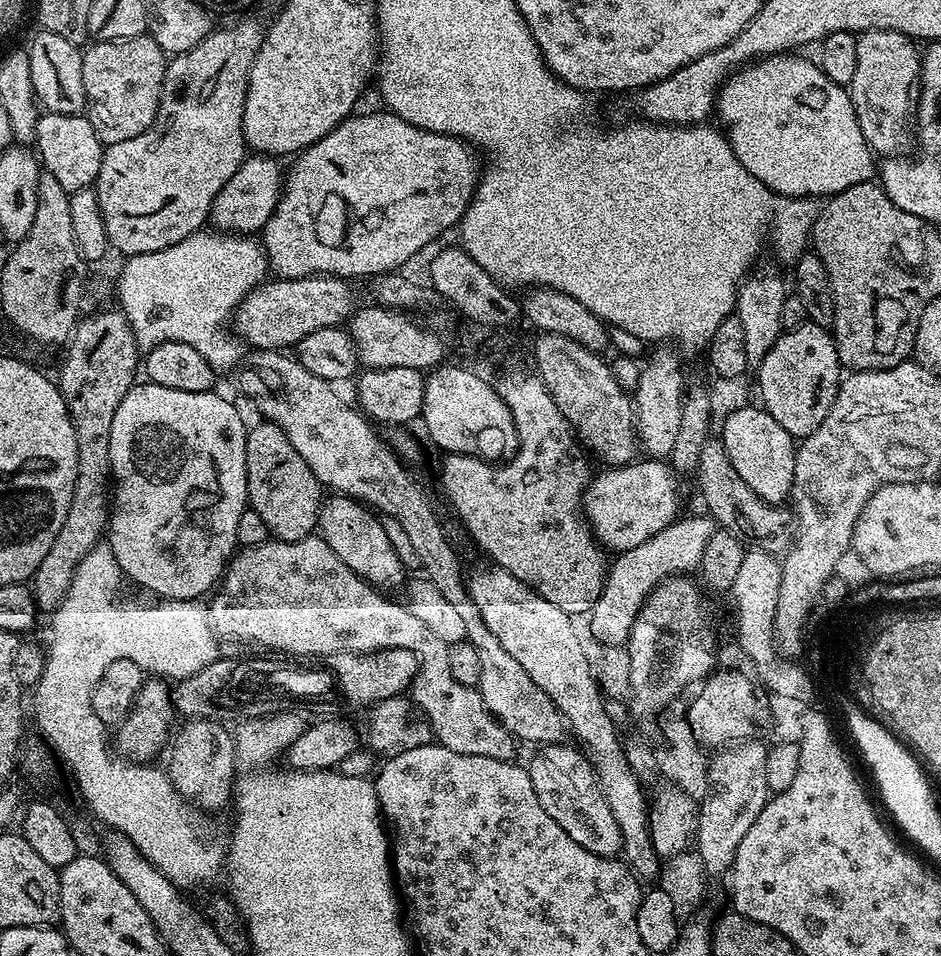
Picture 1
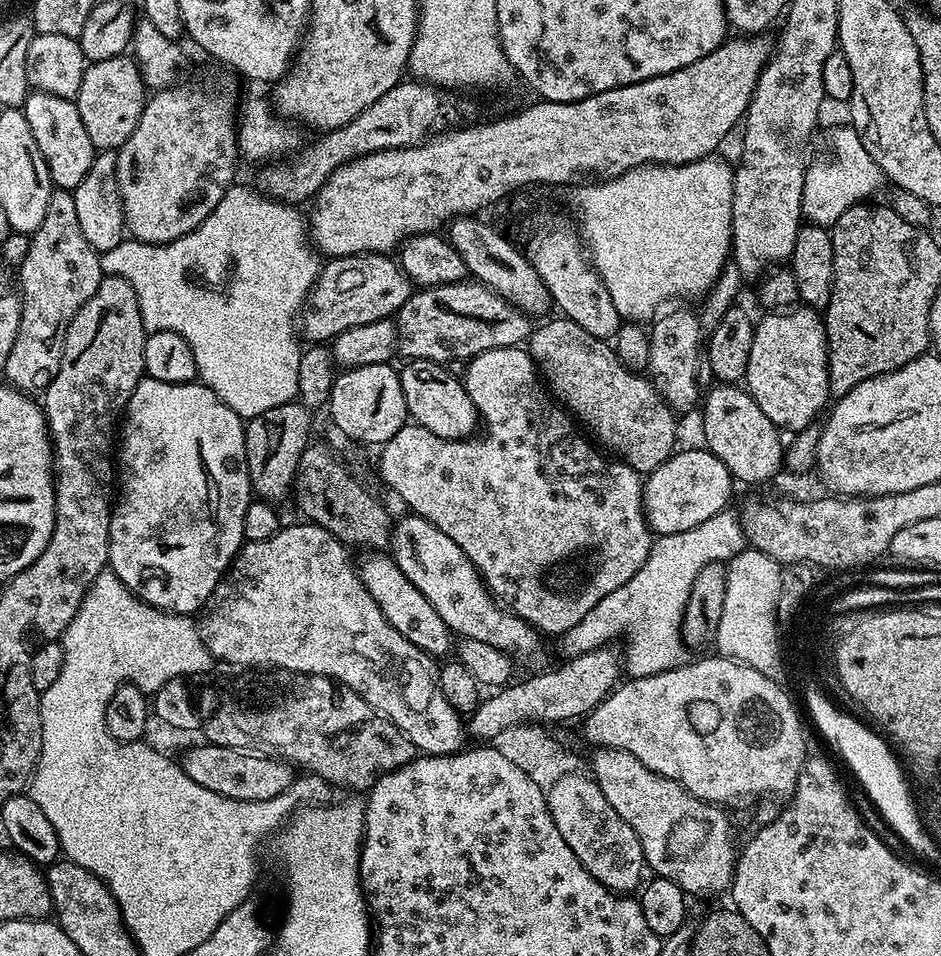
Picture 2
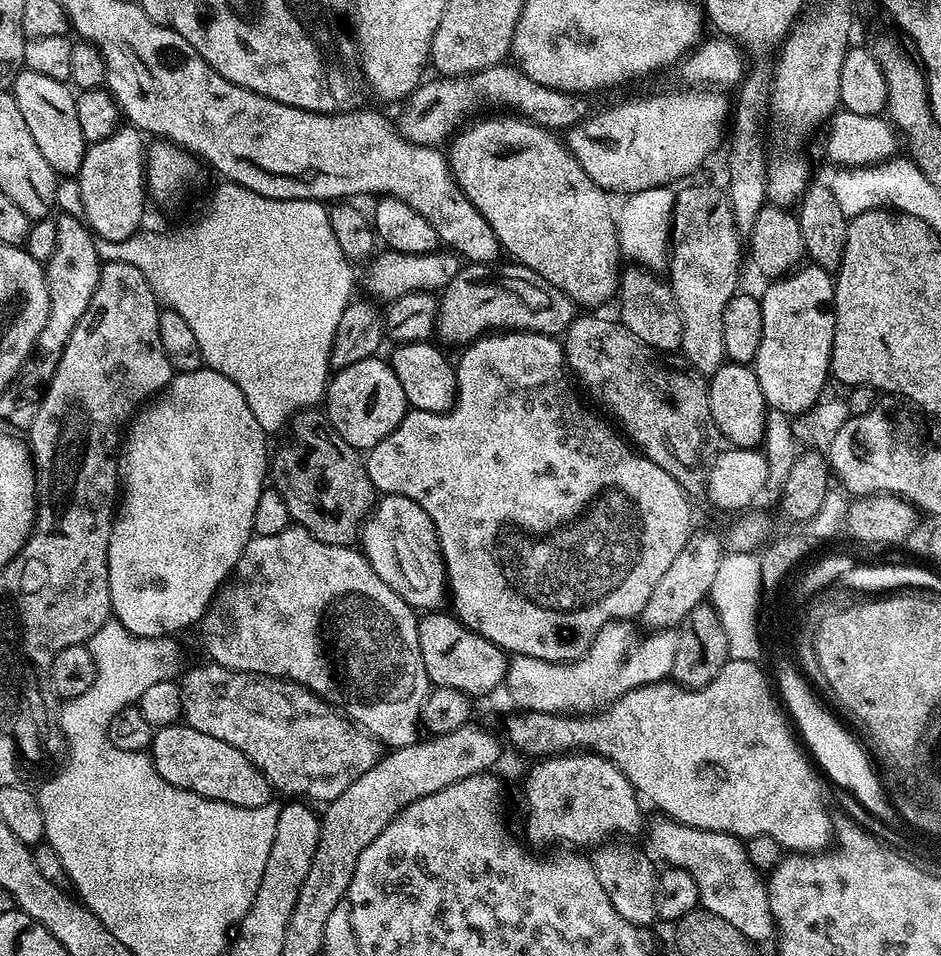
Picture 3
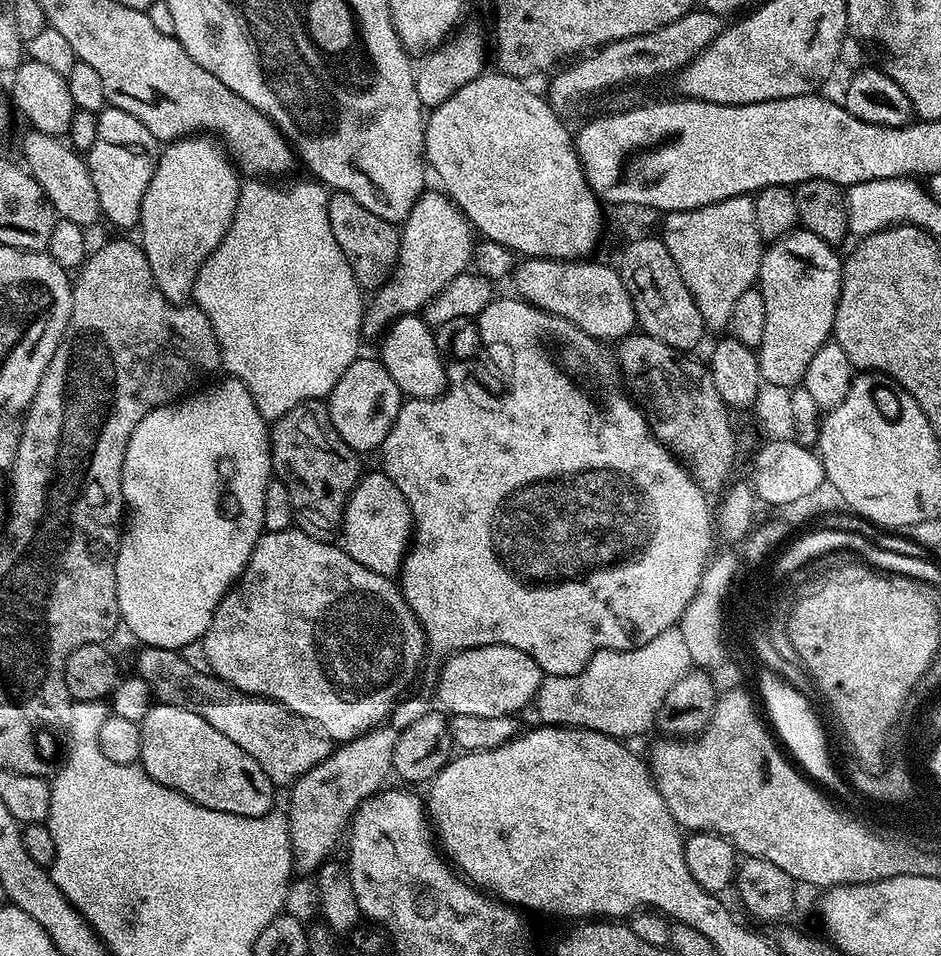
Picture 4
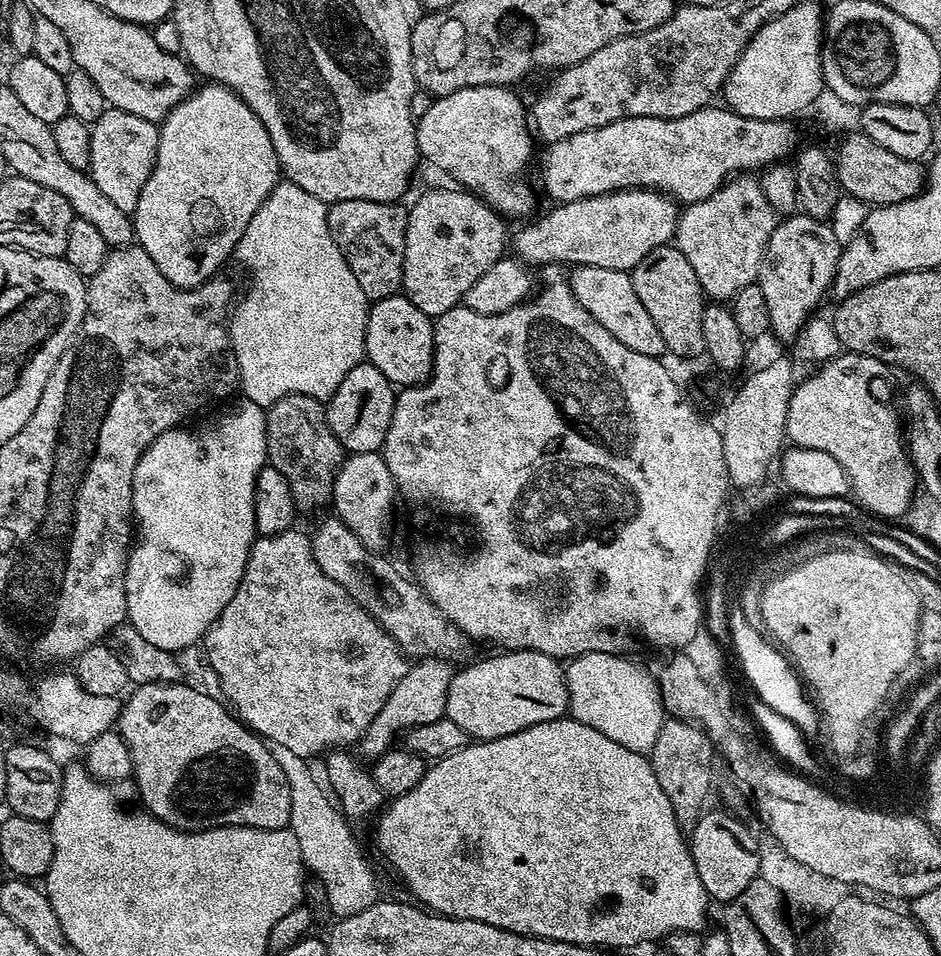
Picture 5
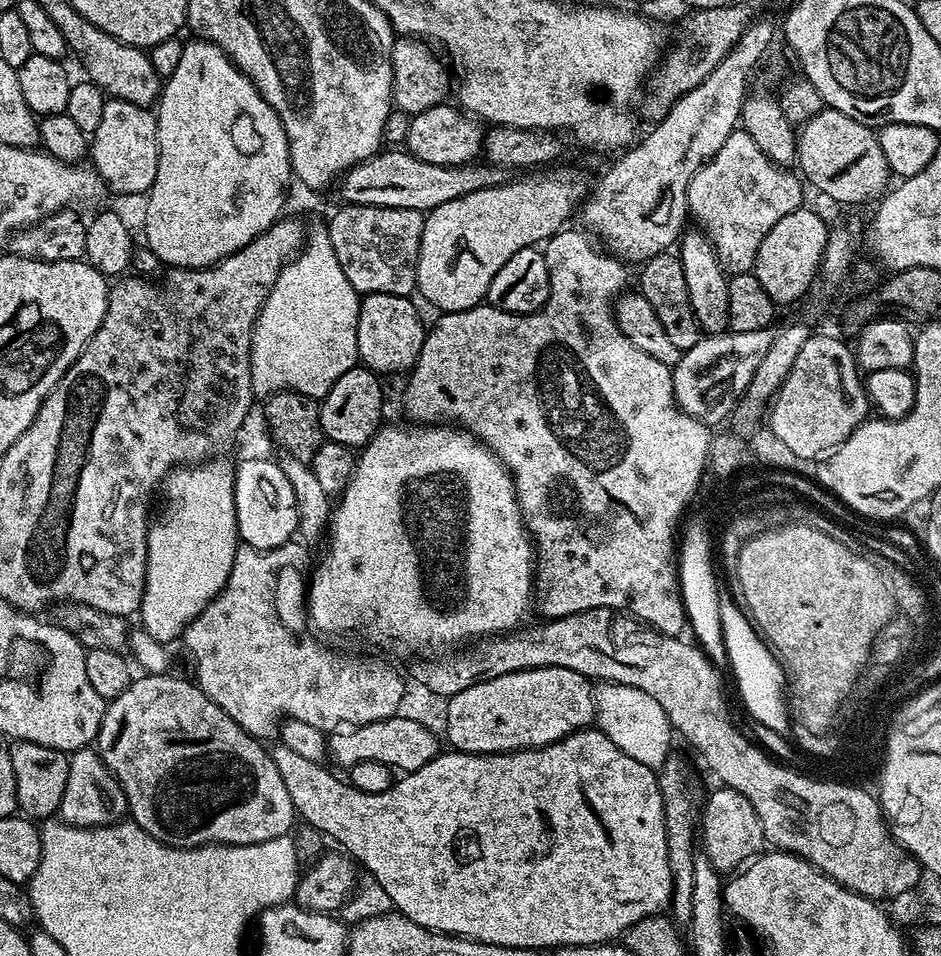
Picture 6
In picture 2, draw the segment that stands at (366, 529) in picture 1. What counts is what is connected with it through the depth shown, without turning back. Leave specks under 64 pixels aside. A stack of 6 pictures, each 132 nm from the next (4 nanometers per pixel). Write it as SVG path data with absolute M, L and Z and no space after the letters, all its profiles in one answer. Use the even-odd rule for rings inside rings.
M380 550L368 555L372 556L366 557L361 564L360 561L358 564L360 581L364 583L366 590L370 590L370 596L374 598L374 602L378 602L386 622L394 626L394 630L398 630L402 638L406 638L411 644L427 652L429 656L439 658L445 655L444 657L447 657L449 655L447 652L451 648L453 651L454 648L454 634L446 626L446 622L438 618L438 610L434 610L434 606L426 602L422 590L418 590L418 586L414 586L414 582L410 582L406 574L402 574L402 570L396 565L391 555Z

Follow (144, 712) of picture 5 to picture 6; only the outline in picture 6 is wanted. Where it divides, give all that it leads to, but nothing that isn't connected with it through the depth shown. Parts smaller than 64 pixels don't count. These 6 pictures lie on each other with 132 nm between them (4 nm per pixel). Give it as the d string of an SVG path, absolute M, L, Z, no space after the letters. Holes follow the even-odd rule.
M144 674L133 679L118 698L114 698L104 709L102 726L98 730L94 741L94 747L100 753L102 762L114 774L114 778L122 786L126 794L126 802L131 819L135 820L146 834L158 838L158 842L169 846L199 846L201 844L257 844L258 842L270 842L270 838L287 836L293 831L298 817L296 808L290 802L290 794L286 791L286 786L282 783L282 774L278 774L278 766L274 766L272 753L255 736L251 736L222 706L215 704L210 697L202 691L200 685L191 679L183 680L180 676L170 676L171 674L149 675Z

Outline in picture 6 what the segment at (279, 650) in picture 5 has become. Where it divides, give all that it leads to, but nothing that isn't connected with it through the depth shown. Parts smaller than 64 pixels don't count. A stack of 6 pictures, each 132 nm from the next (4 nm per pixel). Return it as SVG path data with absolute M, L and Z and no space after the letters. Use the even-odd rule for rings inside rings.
M289 542L270 550L258 550L241 543L234 554L234 566L230 570L230 578L226 582L226 586L210 601L206 610L202 610L202 614L198 614L198 618L194 618L188 623L182 637L182 645L184 644L193 666L196 667L195 683L200 685L202 691L215 704L222 706L222 710L226 710L226 714L230 714L230 718L234 718L234 722L238 722L238 726L242 726L242 730L246 730L261 742L271 741L279 733L281 723L287 719L306 722L309 726L318 726L318 730L322 730L325 734L331 734L345 729L362 727L366 723L378 722L388 716L395 716L398 702L401 701L406 685L404 680L400 681L399 674L388 664L379 664L378 661L367 660L364 656L343 656L340 652L331 652L326 645L319 644L315 640L317 637L310 631L310 621L306 611L306 577L310 572L307 551L309 552L309 549L300 542Z

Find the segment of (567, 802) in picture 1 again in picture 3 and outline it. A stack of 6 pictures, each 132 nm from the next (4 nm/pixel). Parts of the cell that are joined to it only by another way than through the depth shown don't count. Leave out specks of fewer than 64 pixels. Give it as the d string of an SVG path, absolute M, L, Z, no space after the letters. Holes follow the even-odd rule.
M605 842L591 853L590 859L598 874L598 882L602 882L602 890L606 890L614 910L618 910L618 914L622 914L626 922L652 926L652 923L657 923L658 920L658 894L660 893L658 868L652 865L653 857L647 851L644 853L642 849L635 848L632 844L635 843Z

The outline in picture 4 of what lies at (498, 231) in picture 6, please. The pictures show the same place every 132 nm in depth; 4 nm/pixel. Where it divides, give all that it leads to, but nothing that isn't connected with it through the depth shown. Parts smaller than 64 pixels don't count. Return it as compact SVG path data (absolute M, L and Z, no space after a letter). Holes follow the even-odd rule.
M434 190L422 192L402 222L396 268L391 278L375 289L365 307L361 333L367 339L381 337L397 317L419 313L458 274L469 271L473 263L478 236L472 223L443 191Z

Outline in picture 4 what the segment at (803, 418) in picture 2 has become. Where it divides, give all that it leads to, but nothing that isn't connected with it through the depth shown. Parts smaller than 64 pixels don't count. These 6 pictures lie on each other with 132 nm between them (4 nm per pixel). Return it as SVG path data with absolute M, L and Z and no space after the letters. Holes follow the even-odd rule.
M807 230L787 232L763 249L758 277L760 293L762 298L766 298L766 331L762 334L758 349L760 379L763 383L788 389L799 385L808 375L811 360L829 343L833 335L836 307L840 301L840 280L844 276L842 256L836 252L839 251L833 245Z

